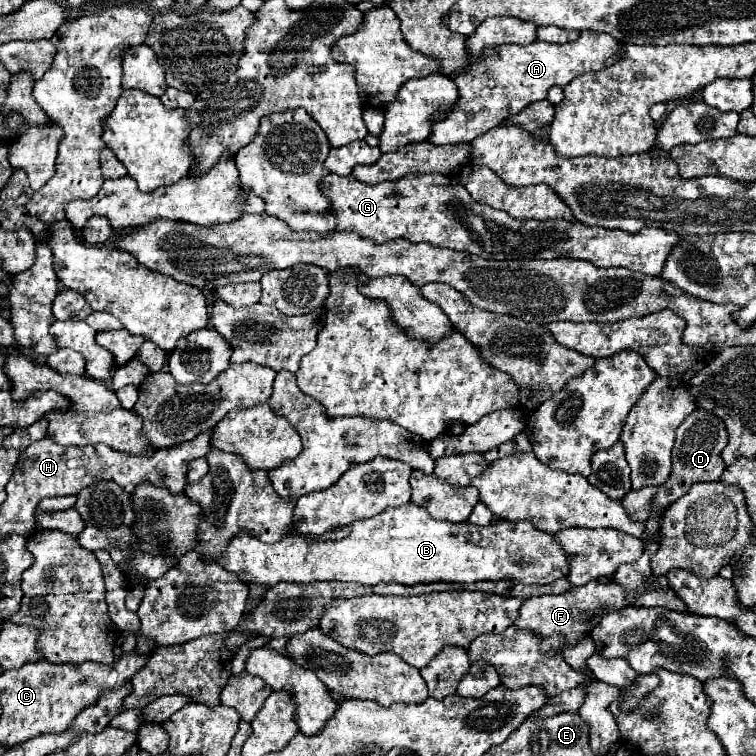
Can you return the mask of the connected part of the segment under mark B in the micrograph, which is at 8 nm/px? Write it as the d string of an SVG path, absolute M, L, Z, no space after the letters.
M405 503L397 509L345 525L349 535L331 539L341 525L329 529L319 541L309 541L297 533L283 541L267 545L237 533L229 541L219 565L233 571L243 583L277 585L279 581L311 583L311 581L351 581L361 585L377 583L475 583L475 581L519 581L547 585L567 577L569 563L559 541L551 533L541 533L529 521L493 521L487 527L473 523L451 523L433 519L425 507Z

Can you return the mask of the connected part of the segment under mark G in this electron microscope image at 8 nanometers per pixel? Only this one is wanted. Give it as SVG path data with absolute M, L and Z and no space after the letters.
M329 173L321 181L321 191L331 201L337 217L337 231L353 231L373 243L385 243L403 237L411 243L429 243L445 249L467 251L483 259L585 259L599 267L627 267L643 275L661 277L665 257L673 251L679 237L659 227L645 227L639 233L609 231L587 227L579 221L537 221L513 219L505 211L477 203L457 183L455 177L439 173L405 175L397 181L365 185L353 175L341 177Z

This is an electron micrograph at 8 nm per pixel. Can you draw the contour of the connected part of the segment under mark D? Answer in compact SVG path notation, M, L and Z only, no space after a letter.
M695 409L677 429L677 439L675 439L675 447L673 447L673 471L669 475L669 479L665 481L665 485L657 487L657 497L653 497L653 513L649 513L645 527L649 531L649 537L643 537L643 559L647 563L649 557L653 557L659 549L657 541L655 541L655 533L659 529L659 515L665 511L665 507L669 507L673 501L677 501L681 495L685 495L693 483L701 483L701 481L719 481L721 473L725 469L721 451L727 445L727 429L725 423L715 415L709 413L707 409Z

